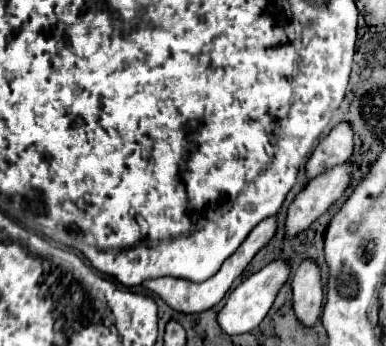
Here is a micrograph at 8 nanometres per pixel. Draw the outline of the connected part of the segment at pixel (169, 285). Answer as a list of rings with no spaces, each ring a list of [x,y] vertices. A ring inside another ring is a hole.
[[[265,218],[263,222],[259,222],[259,226],[255,226],[255,230],[251,230],[251,234],[247,236],[247,242],[243,242],[243,246],[239,246],[239,250],[235,250],[235,254],[231,254],[231,258],[227,258],[227,262],[223,262],[223,270],[219,270],[219,274],[215,274],[215,278],[209,278],[207,282],[195,284],[195,282],[183,282],[179,278],[155,278],[155,280],[143,282],[143,288],[157,294],[175,312],[181,312],[181,314],[205,312],[205,310],[213,308],[215,304],[219,304],[223,300],[223,296],[227,294],[227,290],[231,288],[235,278],[241,276],[243,268],[251,262],[251,258],[273,238],[275,230],[277,230],[277,220],[275,218]]]

